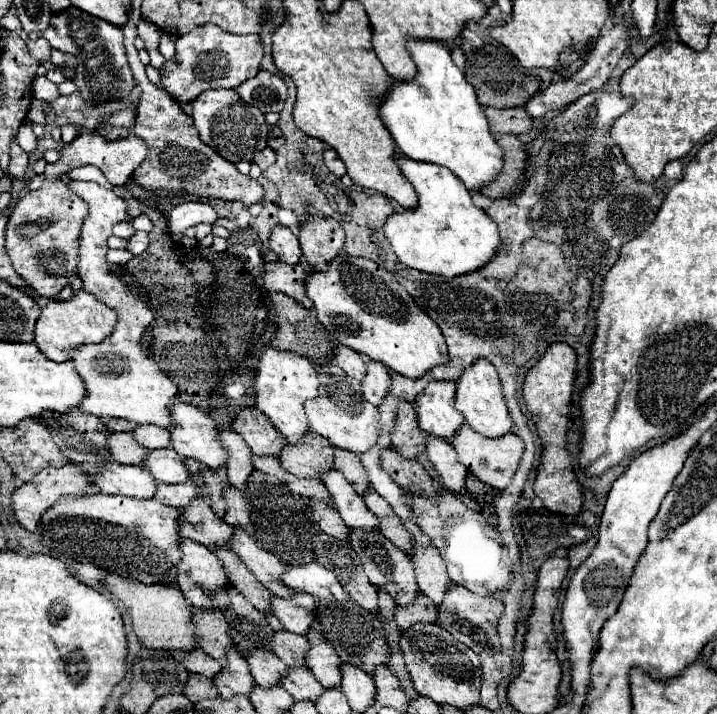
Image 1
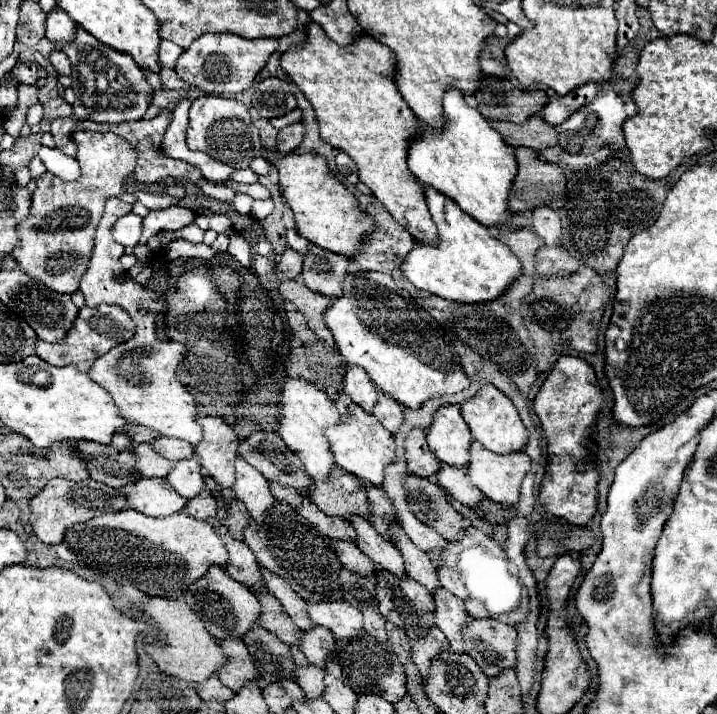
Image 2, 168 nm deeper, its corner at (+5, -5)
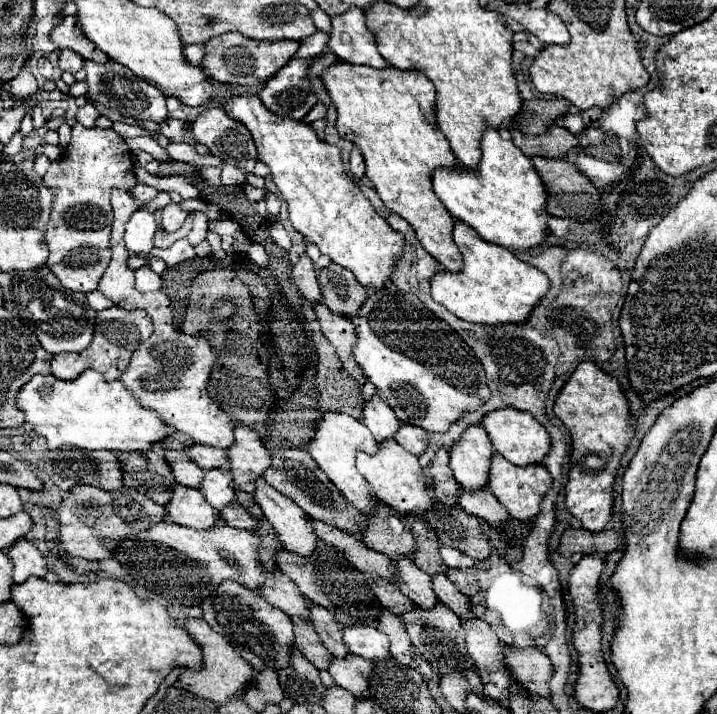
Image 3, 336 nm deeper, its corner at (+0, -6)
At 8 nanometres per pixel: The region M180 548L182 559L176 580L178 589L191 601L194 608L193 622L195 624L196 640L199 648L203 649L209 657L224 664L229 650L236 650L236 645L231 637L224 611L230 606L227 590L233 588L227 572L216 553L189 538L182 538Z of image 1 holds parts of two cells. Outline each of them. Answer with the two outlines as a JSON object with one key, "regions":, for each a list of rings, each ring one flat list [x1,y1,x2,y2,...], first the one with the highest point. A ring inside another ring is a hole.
{"regions":[[[182,538,180,548,182,559,176,580,178,589,191,601,194,608,199,610,214,610,224,612,230,606,227,590,233,588,227,572,216,553,189,538]],[[192,608,196,640,209,657,224,664,229,650,236,650,224,612]]]}

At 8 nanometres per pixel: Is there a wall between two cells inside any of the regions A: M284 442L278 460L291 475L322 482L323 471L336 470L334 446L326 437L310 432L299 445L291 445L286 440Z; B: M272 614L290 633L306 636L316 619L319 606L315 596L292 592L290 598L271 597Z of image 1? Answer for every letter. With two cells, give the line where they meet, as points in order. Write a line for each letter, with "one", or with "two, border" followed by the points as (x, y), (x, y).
A: one
B: one

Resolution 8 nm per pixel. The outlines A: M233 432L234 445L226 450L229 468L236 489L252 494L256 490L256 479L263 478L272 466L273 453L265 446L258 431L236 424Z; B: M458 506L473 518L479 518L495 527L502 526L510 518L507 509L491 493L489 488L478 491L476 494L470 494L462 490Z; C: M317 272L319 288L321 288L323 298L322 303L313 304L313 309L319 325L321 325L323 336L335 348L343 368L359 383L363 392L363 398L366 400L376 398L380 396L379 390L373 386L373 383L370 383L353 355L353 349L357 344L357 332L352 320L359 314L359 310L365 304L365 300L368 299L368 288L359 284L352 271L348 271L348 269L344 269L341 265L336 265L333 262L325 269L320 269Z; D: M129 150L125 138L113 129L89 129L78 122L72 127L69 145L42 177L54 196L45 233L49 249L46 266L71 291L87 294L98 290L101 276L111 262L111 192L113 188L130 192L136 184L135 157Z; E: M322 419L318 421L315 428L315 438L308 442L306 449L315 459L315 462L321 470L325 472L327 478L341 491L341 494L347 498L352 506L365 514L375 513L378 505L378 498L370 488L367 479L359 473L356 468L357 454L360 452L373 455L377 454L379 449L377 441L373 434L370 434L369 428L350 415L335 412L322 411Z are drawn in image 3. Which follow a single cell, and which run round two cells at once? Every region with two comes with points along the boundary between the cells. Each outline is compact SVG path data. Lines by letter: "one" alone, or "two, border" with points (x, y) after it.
A: one
B: one
C: two, border (321, 303), (333, 312), (342, 314), (351, 320)
D: one
E: one

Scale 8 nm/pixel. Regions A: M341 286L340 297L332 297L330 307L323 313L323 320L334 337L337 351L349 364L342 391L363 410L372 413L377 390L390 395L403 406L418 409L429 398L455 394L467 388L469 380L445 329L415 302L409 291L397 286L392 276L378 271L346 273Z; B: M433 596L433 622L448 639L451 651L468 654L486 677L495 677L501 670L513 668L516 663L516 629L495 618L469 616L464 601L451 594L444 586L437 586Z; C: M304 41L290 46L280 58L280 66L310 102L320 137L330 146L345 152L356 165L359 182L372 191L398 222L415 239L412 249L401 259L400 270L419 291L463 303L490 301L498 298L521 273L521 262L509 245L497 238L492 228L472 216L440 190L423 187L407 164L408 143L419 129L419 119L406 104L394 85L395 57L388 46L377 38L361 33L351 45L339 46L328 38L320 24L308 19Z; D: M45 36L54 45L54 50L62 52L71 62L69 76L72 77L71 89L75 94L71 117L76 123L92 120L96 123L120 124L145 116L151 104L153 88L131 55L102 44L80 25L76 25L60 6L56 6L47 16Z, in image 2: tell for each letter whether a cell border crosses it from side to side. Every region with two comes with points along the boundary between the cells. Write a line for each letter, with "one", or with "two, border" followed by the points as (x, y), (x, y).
A: two, border (349, 365), (359, 365), (377, 389)
B: two, border (468, 615), (460, 629), (465, 652)
C: two, border (423, 187), (425, 204), (436, 228), (436, 242), (430, 244), (415, 240)
D: two, border (77, 25), (71, 40), (63, 44), (53, 44)

